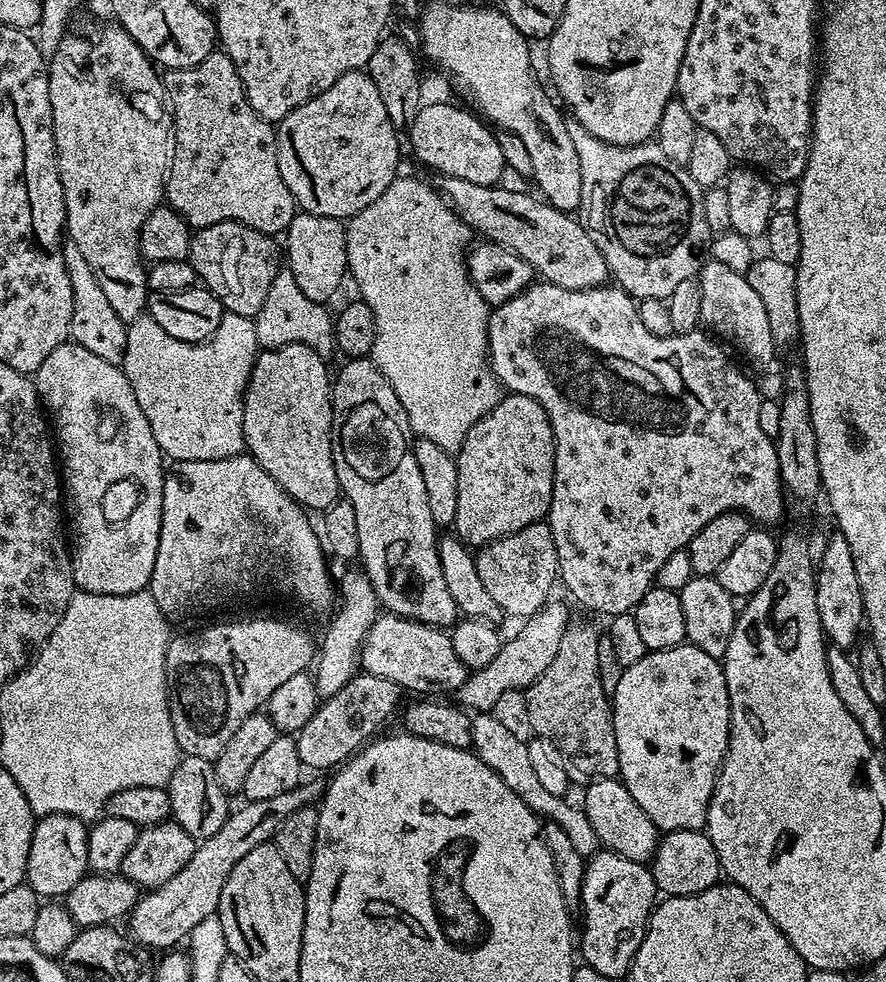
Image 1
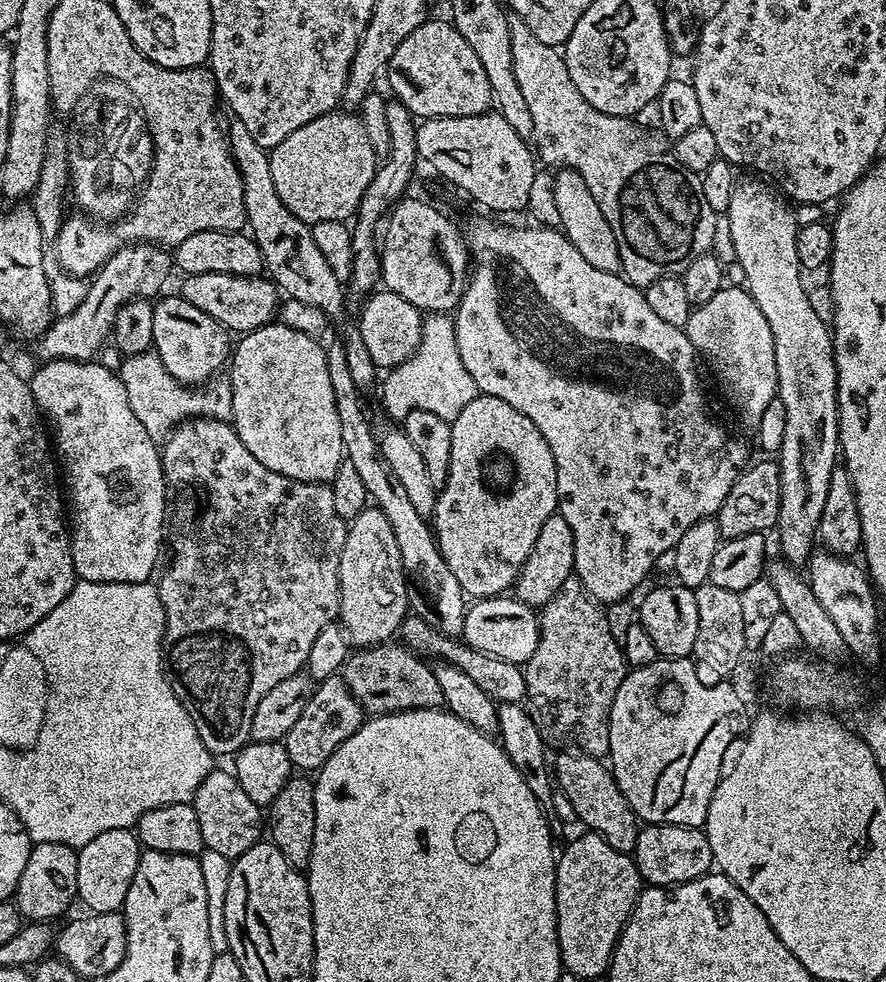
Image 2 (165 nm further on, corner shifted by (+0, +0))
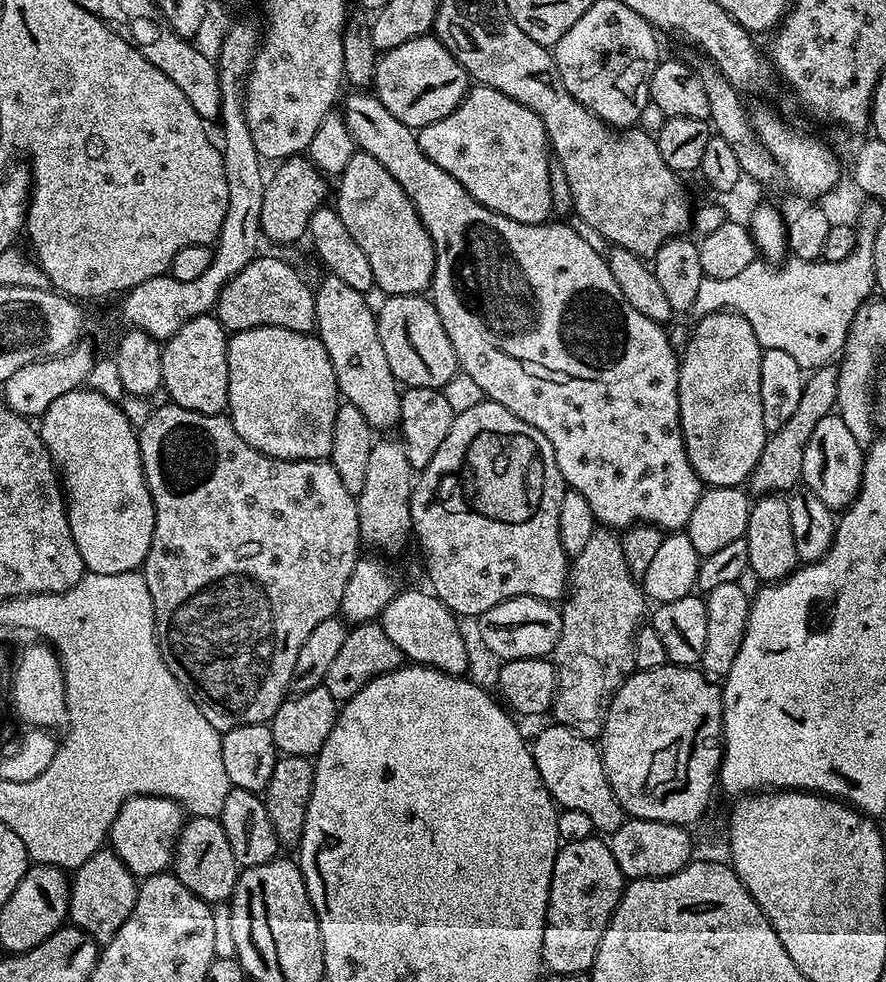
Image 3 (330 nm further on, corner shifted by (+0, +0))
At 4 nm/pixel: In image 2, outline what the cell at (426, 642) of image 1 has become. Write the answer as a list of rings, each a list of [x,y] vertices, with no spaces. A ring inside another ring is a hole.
[[[409,614],[404,617],[404,622],[400,626],[399,639],[405,648],[415,652],[421,658],[432,658],[437,656],[437,661],[452,664],[455,668],[460,668],[462,674],[471,678],[477,686],[486,690],[486,694],[492,701],[504,703],[514,703],[523,705],[526,700],[526,678],[521,665],[514,662],[502,662],[502,658],[494,658],[490,654],[482,654],[478,650],[471,648],[469,644],[461,642],[459,639],[442,634],[434,630],[420,616]]]

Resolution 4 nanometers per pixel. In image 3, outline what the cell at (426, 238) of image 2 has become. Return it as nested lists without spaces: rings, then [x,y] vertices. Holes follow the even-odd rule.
[[[356,150],[346,164],[346,168],[338,175],[340,185],[334,188],[334,207],[342,218],[346,230],[354,237],[354,242],[362,246],[367,260],[370,262],[370,270],[374,270],[374,285],[384,291],[385,297],[410,296],[424,294],[432,287],[432,274],[434,272],[434,246],[430,242],[427,230],[422,226],[406,190],[394,182],[394,174],[383,168],[370,154]]]

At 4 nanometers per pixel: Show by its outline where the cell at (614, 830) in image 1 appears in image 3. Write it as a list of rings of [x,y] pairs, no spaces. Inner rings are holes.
[[[555,722],[549,725],[549,728],[542,729],[537,734],[536,741],[533,739],[530,744],[532,757],[546,790],[561,809],[582,810],[582,814],[590,817],[597,833],[616,832],[618,826],[624,824],[626,813],[606,778],[599,747],[589,737],[579,736],[566,726]]]

